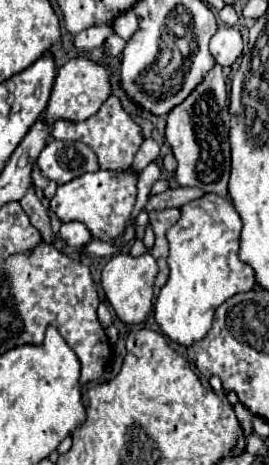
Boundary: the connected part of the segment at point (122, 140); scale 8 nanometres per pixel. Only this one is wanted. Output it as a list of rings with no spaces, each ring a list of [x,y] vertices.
[[[111,95],[101,105],[101,109],[93,117],[89,117],[85,121],[73,123],[73,121],[67,121],[67,119],[57,119],[53,123],[51,135],[55,139],[73,139],[73,141],[81,141],[81,143],[89,145],[95,151],[97,159],[99,159],[99,167],[101,169],[113,169],[113,171],[131,167],[133,157],[135,157],[137,149],[143,143],[143,129],[141,129],[141,125],[133,121],[133,117],[123,109],[119,97],[115,97],[115,95]]]

